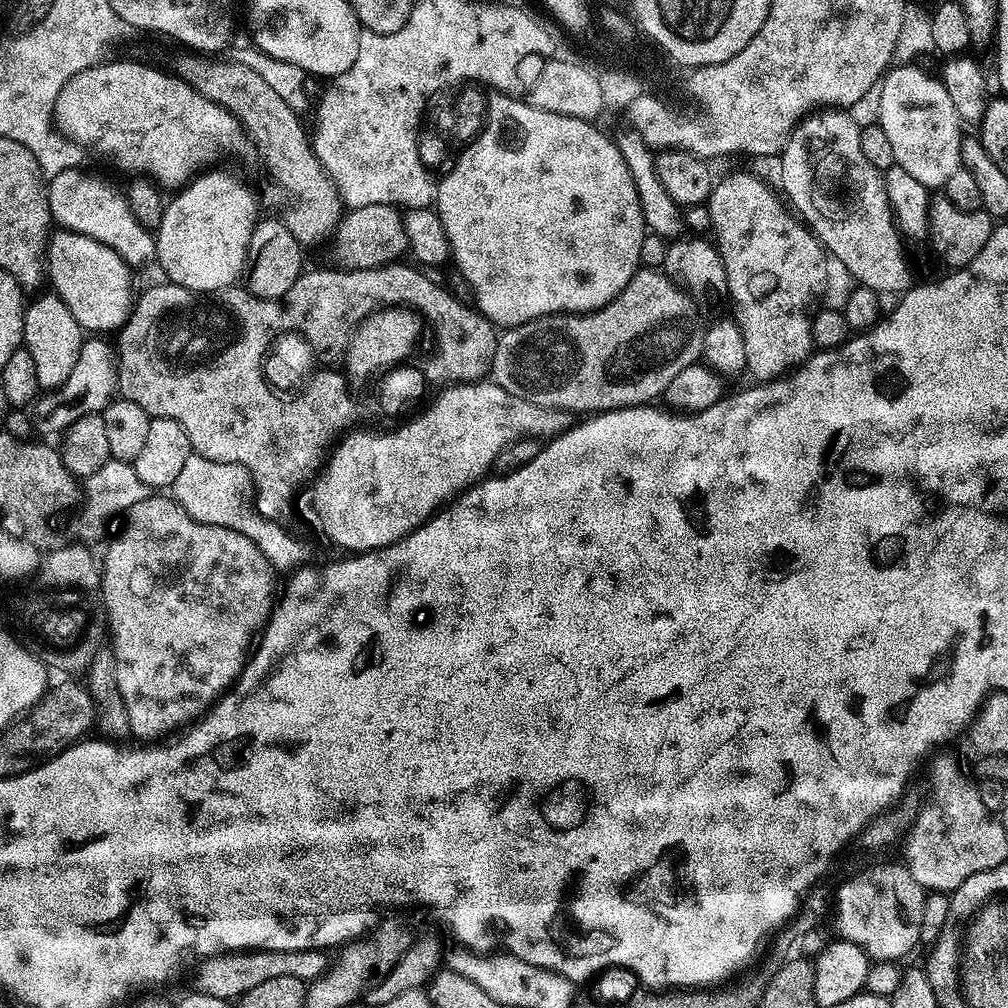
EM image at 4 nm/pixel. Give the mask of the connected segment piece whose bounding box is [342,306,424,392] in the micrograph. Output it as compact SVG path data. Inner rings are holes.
M386 306L365 317L349 335L342 356L349 380L347 387L355 392L374 369L380 370L405 361L420 338L422 326L421 315L408 306Z

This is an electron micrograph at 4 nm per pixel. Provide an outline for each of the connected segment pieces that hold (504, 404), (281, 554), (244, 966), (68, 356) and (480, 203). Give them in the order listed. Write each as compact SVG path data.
M494 382L453 383L445 388L448 389L424 413L421 411L412 418L417 420L393 432L349 431L327 457L318 478L299 493L299 507L301 504L308 508L309 514L320 523L321 530L338 547L349 548L349 553L359 554L374 552L377 548L398 542L435 516L464 489L485 479L493 471L506 446L516 440L555 438L567 432L574 423L573 413L518 398Z
M192 455L186 458L186 466L178 473L172 484L171 495L198 522L226 526L246 534L266 554L266 558L280 574L291 574L309 563L312 548L304 540L295 540L284 529L283 523L266 518L254 503L254 489L250 474L241 464L214 462L205 456Z
M307 948L301 952L279 952L278 950L233 950L219 958L203 961L204 969L196 976L195 991L202 995L213 995L227 1001L235 1001L246 995L254 986L270 978L298 978L305 982L317 980L328 970L330 956L327 951Z
M55 294L47 295L38 297L33 304L31 301L24 309L24 347L30 350L30 355L34 358L41 389L55 390L60 388L62 382L66 382L66 378L70 378L70 373L74 371L74 362L78 362L78 354L84 345L86 332L76 321L74 314L70 314L66 302L62 302Z
M509 94L505 100L492 100L492 120L488 120L488 132L484 132L484 136L480 136L480 144L476 144L476 148L472 148L472 152L460 160L460 168L456 168L456 172L444 180L444 188L440 188L440 205L434 209L446 230L448 251L454 261L455 271L460 272L468 283L475 307L501 329L517 328L519 324L536 320L539 316L583 314L606 307L628 285L630 278L634 278L637 268L641 267L642 238L646 235L638 190L634 190L634 178L630 178L626 158L622 158L615 139L599 132L595 123L538 110L533 104L516 98Z

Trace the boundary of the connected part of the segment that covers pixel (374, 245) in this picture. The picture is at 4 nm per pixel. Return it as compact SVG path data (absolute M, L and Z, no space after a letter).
M371 204L345 211L336 223L335 231L330 236L332 241L332 256L335 267L345 270L366 270L367 268L377 268L383 264L391 264L399 261L403 252L409 251L408 230L405 219L401 213L390 204Z

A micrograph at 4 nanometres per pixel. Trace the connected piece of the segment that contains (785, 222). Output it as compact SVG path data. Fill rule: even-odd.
M732 172L713 183L706 201L712 215L714 243L720 249L726 270L728 296L736 307L734 319L742 330L742 342L746 342L747 371L753 372L755 379L760 382L779 380L781 376L799 368L812 355L813 317L810 313L816 295L823 290L828 280L830 265L829 253L816 239L811 228L801 223L786 207L785 201L777 196L758 177L748 172Z

